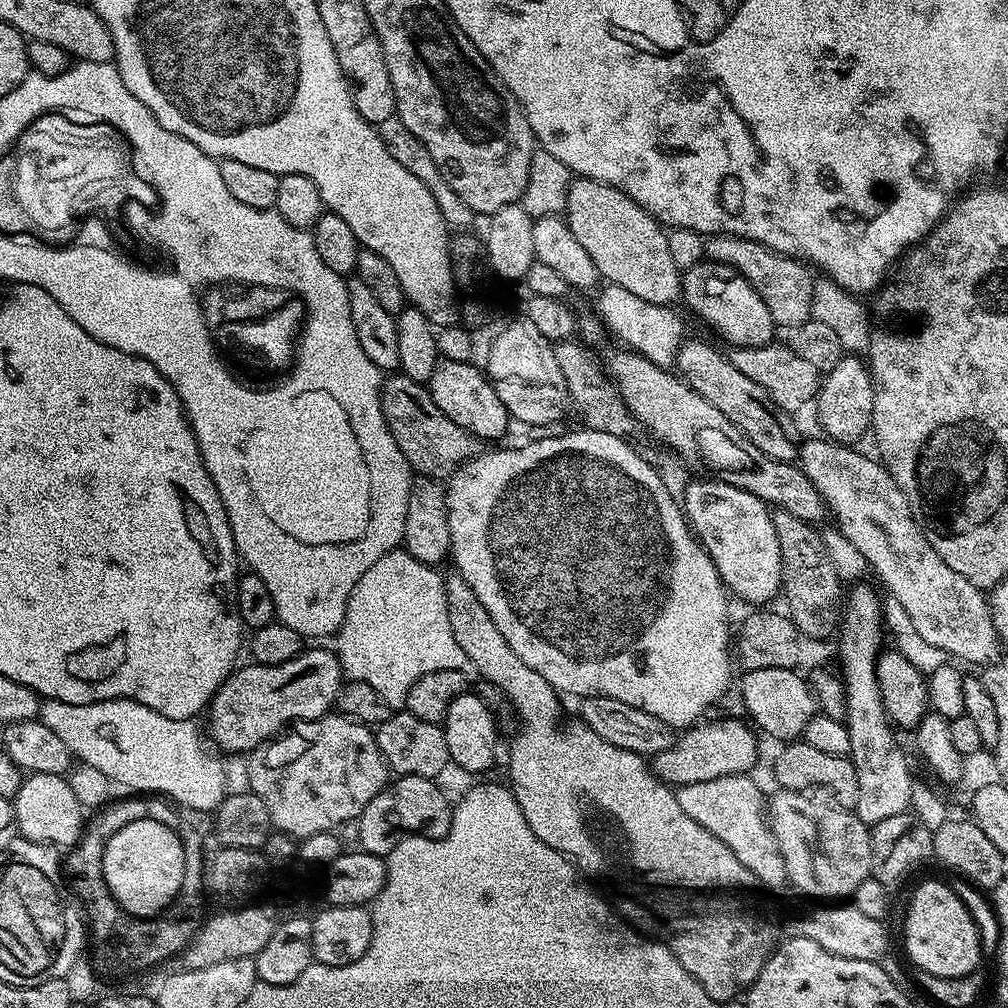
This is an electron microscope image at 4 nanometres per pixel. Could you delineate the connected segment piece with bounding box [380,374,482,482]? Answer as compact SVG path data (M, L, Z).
M392 374L383 381L380 389L382 414L388 423L394 442L407 458L413 473L437 481L447 481L467 460L481 455L482 444L470 435L458 422L450 422L434 402L425 385L406 378L403 374Z

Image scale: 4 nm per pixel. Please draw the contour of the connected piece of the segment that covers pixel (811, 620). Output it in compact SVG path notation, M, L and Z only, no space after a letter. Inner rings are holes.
M784 506L777 507L771 515L781 555L780 592L786 596L786 614L804 635L819 639L837 627L844 596L843 581L835 573L821 533L813 525L794 518L792 511Z

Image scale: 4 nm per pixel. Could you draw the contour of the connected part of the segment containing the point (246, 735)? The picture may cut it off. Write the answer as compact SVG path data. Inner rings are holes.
M305 647L290 662L282 662L278 666L266 666L255 662L248 662L248 665L237 667L232 675L232 742L228 745L229 753L241 752L247 754L259 744L273 739L285 728L296 723L297 720L317 720L329 715L337 703L337 696L340 693L346 677L340 669L340 660L336 657L335 651L324 648Z

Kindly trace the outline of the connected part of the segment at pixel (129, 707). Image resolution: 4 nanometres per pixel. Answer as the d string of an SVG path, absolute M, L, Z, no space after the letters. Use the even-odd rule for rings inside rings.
M135 698L99 700L93 704L47 700L42 710L44 714L54 712L55 716L47 717L46 722L62 738L65 749L73 752L80 764L102 770L113 785L120 787L121 784L128 788L124 790L136 794L159 794L171 798L181 809L193 808L208 814L215 813L224 801L224 787L228 784L224 764L215 756L215 751L202 744L195 719L166 718L166 714L142 706Z

